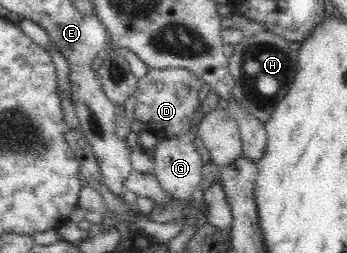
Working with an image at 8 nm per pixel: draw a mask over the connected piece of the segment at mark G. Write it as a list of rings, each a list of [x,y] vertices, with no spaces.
[[[161,136],[155,146],[149,151],[153,159],[153,175],[159,180],[160,186],[173,198],[173,200],[192,200],[192,194],[199,188],[202,180],[202,166],[204,162],[196,145],[189,137]]]

